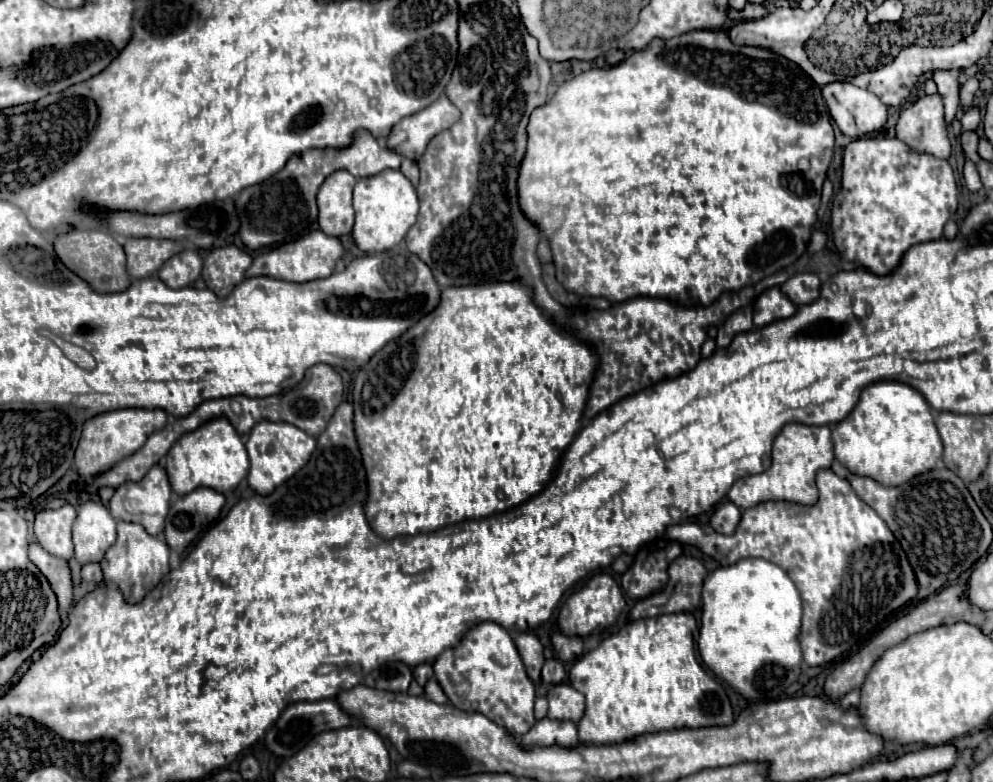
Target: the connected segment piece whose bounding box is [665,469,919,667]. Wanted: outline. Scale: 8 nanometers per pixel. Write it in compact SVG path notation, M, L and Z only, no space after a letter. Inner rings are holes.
M831 469L817 471L819 501L815 505L799 505L789 501L765 501L751 509L745 509L733 535L707 533L695 523L679 523L665 529L665 537L689 547L701 549L705 555L717 559L721 565L731 565L743 557L767 557L767 561L779 561L787 575L795 581L803 601L803 629L801 651L807 665L825 665L839 655L851 653L871 641L891 619L891 615L911 601L919 593L913 567L907 561L905 551L893 537L885 521L863 503L851 485L837 477Z

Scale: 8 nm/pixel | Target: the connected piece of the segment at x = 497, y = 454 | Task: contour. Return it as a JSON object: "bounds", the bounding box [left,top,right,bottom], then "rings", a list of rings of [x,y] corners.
{"bounds":[353,281,597,539],"rings":[[[517,281],[513,283],[489,283],[489,285],[469,285],[469,287],[447,287],[441,293],[441,303],[439,309],[435,309],[435,313],[429,313],[423,317],[423,321],[419,321],[419,325],[413,325],[403,337],[399,337],[397,341],[387,343],[375,357],[371,357],[371,361],[359,369],[355,373],[353,379],[353,409],[355,409],[355,417],[353,417],[353,427],[355,427],[355,437],[359,443],[359,451],[361,451],[361,461],[363,461],[363,469],[367,475],[367,499],[365,499],[365,517],[367,523],[371,525],[371,529],[381,537],[381,539],[395,539],[399,535],[415,535],[415,533],[431,533],[437,531],[441,527],[465,521],[465,519],[483,519],[489,517],[491,513],[499,513],[505,509],[511,509],[523,501],[527,501],[527,497],[533,497],[535,493],[539,493],[539,489],[543,489],[543,485],[547,485],[547,481],[551,479],[551,473],[555,471],[555,465],[559,463],[559,457],[563,455],[563,449],[567,449],[567,445],[575,439],[575,435],[581,429],[581,421],[583,421],[583,409],[585,409],[585,401],[587,401],[587,389],[591,385],[591,377],[593,371],[597,367],[597,357],[593,353],[593,349],[589,345],[583,345],[579,339],[575,339],[569,331],[565,331],[563,327],[559,329],[557,325],[549,323],[547,317],[543,317],[543,313],[539,313],[539,309],[535,309],[533,301],[531,301],[531,289],[523,289],[523,285],[519,285]]]}

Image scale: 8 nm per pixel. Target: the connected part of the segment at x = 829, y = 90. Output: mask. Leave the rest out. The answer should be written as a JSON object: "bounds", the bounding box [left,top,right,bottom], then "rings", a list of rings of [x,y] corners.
{"bounds":[821,81,887,139],"rings":[[[835,81],[821,93],[833,121],[851,139],[879,131],[887,121],[887,107],[867,89]]]}

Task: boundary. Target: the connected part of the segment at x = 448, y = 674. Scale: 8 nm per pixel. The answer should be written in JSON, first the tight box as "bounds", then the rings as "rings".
{"bounds":[433,623,533,739],"rings":[[[483,623],[471,629],[455,649],[447,649],[437,657],[433,669],[445,695],[457,709],[489,717],[497,725],[503,725],[515,739],[521,739],[533,727],[533,681],[525,671],[511,635],[497,623]]]}

